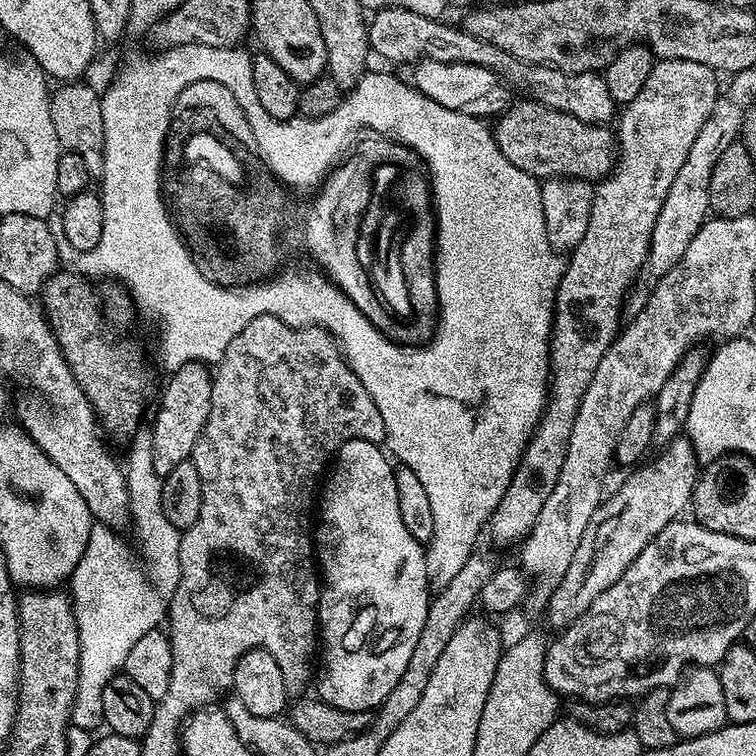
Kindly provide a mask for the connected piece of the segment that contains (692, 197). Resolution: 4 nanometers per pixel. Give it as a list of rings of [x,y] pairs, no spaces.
[[[717,101],[712,117],[704,123],[702,130],[698,130],[698,138],[694,138],[694,146],[690,146],[690,154],[686,154],[686,162],[682,162],[682,170],[678,170],[678,174],[672,180],[670,190],[663,196],[662,203],[659,205],[649,254],[638,276],[639,283],[655,286],[667,272],[671,272],[687,256],[690,242],[695,238],[696,231],[710,212],[708,187],[710,174],[714,174],[714,162],[718,162],[726,146],[737,143],[742,132],[745,113],[745,109],[740,109],[736,102]]]

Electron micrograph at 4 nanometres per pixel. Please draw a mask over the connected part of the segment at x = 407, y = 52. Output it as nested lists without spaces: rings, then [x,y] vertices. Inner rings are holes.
[[[382,8],[373,16],[374,20],[369,21],[368,43],[371,51],[386,59],[396,62],[410,62],[416,64],[425,59],[438,61],[440,63],[464,63],[466,65],[478,65],[495,73],[499,79],[502,79],[522,91],[530,94],[536,101],[546,106],[545,109],[570,114],[581,122],[587,124],[606,124],[614,110],[616,104],[609,93],[607,81],[598,75],[595,71],[567,73],[556,69],[549,64],[526,63],[525,60],[514,58],[512,54],[506,54],[504,50],[488,43],[484,39],[474,38],[472,34],[465,31],[463,27],[450,26],[444,24],[445,21],[418,14],[416,11],[410,11],[408,8]]]

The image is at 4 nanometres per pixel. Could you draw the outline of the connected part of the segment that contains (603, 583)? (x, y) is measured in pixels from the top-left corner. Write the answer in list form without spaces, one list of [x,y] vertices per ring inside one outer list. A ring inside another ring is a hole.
[[[674,438],[665,447],[654,464],[637,467],[620,486],[618,492],[625,500],[624,510],[610,534],[608,544],[600,547],[582,582],[585,599],[591,600],[616,584],[630,563],[673,520],[689,509],[692,492],[700,474],[698,457],[691,441]]]

